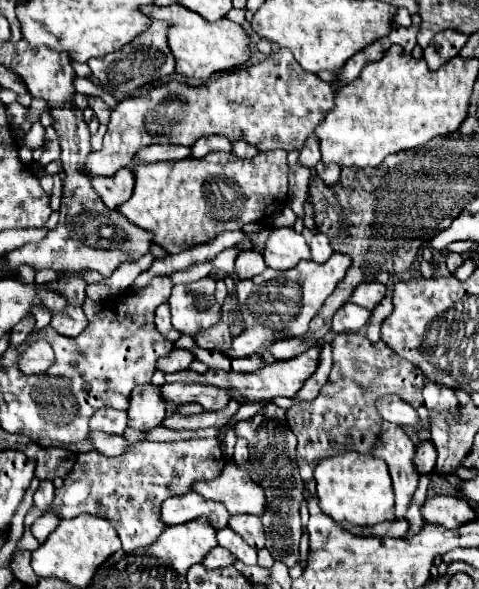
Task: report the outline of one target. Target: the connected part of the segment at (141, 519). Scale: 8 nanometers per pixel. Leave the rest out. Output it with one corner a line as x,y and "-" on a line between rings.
188,439
188,441
138,441
120,457
98,455
96,451
80,453
80,463
72,475
66,475
64,485
56,489
52,509
60,517
76,517
82,513
106,517
122,539
124,551
148,547
160,537
164,523
156,519
156,507
168,495
184,495
190,485
204,479
216,479
224,469
224,453
220,441
210,439

